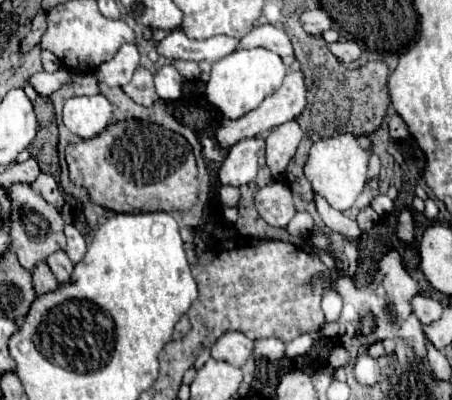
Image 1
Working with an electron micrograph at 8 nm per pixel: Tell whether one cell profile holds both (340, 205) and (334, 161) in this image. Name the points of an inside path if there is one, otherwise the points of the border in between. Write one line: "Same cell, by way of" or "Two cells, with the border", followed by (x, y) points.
Same cell, by way of (340, 183)

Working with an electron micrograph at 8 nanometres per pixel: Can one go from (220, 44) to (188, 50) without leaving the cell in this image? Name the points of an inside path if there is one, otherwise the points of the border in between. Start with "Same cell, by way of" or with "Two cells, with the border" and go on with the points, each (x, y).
Same cell, by way of (204, 47)

